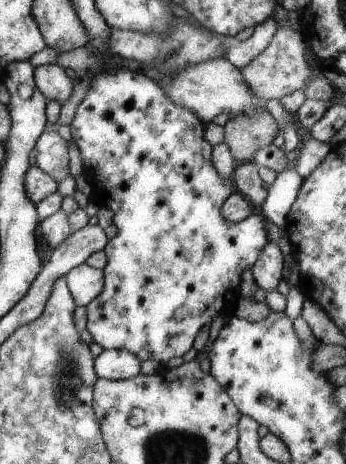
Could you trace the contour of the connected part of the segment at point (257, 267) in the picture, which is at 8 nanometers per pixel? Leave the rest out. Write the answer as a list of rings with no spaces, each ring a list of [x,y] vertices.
[[[269,240],[258,253],[258,259],[252,263],[251,275],[255,285],[264,289],[264,292],[277,289],[283,270],[282,263],[283,257],[277,243]]]

